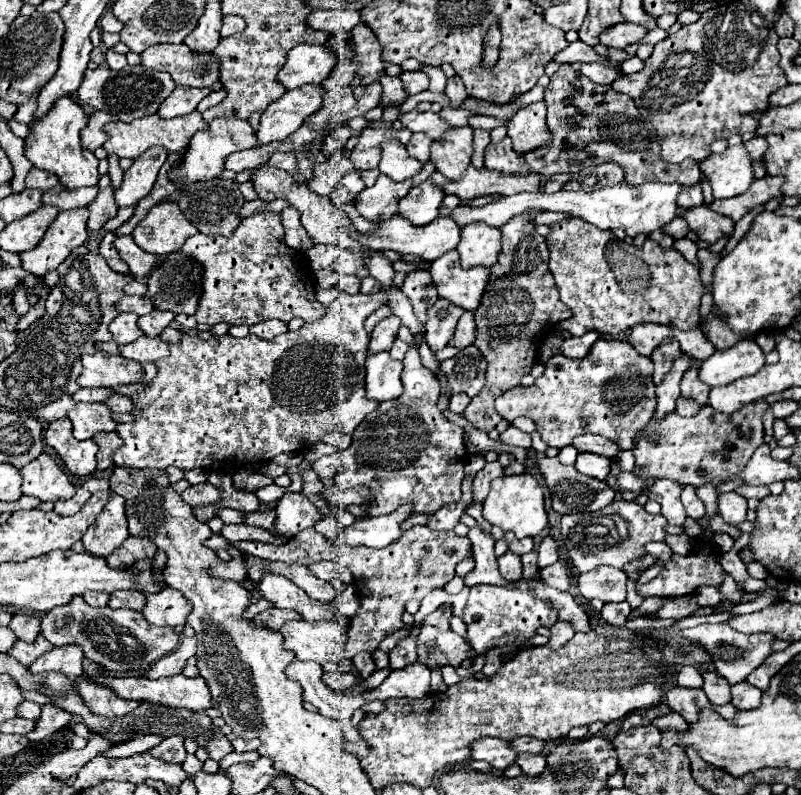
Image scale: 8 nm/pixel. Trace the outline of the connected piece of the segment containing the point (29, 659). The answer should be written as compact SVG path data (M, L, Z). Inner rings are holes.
M40 634L38 640L32 642L32 644L22 642L22 640L16 640L16 644L12 646L12 650L10 650L8 654L14 656L22 666L28 668L40 654L44 654L44 652L48 652L48 650L52 650L52 648L54 648L54 646Z

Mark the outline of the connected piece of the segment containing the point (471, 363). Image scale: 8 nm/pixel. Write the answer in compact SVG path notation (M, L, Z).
M476 346L460 350L454 358L444 360L440 368L448 378L452 394L464 392L474 398L486 384L486 360Z

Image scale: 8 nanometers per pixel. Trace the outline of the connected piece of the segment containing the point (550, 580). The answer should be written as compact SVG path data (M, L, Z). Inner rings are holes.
M556 562L552 566L546 566L540 570L540 576L538 576L544 584L552 586L552 588L558 588L562 592L566 592L570 588L570 576L568 576L568 570L562 562Z

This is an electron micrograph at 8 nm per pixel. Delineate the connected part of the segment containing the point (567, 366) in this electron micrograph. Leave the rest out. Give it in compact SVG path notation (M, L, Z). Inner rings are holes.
M600 338L590 348L590 352L584 358L580 358L580 360L570 360L566 356L554 354L546 362L544 374L540 378L536 378L536 382L530 388L516 386L516 388L508 390L506 394L498 396L496 410L508 422L512 422L518 416L532 418L536 422L536 430L540 432L542 440L548 446L558 448L558 450L564 448L564 446L568 446L570 440L576 438L578 434L588 434L588 432L610 438L612 442L620 444L622 450L632 450L634 436L654 416L654 408L656 408L656 392L654 390L656 390L656 386L654 386L652 374L654 374L654 364L652 364L652 360L648 356L638 354L624 340L606 340L606 338Z

